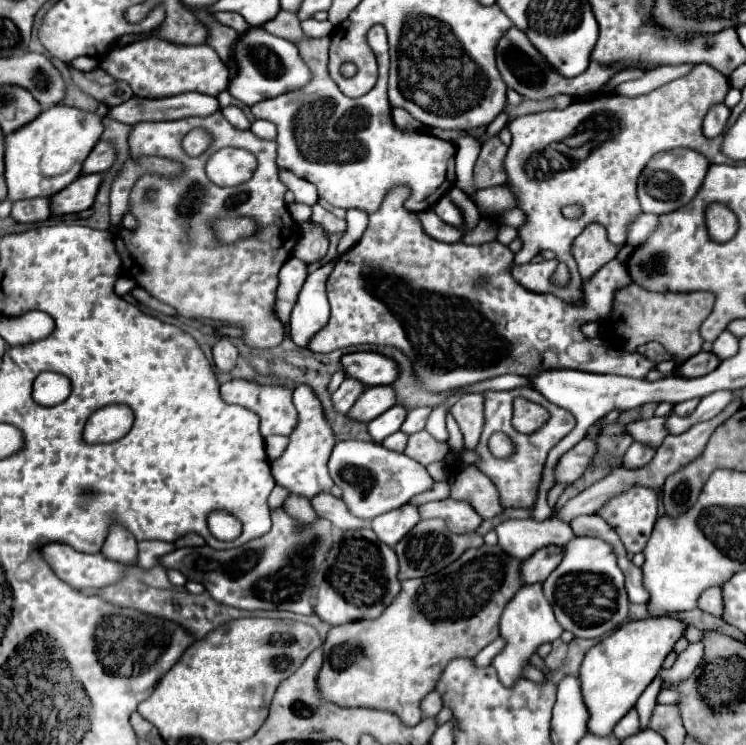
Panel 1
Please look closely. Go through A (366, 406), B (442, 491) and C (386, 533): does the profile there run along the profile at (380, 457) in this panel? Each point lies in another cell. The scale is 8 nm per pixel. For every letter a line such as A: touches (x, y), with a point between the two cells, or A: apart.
A: apart
B: touches (423, 492)
C: touches (388, 511)

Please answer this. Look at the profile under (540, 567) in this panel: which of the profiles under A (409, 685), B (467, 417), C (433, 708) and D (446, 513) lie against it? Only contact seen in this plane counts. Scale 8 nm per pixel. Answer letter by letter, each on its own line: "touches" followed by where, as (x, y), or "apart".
A: touches (520, 573)
B: apart
C: apart
D: apart

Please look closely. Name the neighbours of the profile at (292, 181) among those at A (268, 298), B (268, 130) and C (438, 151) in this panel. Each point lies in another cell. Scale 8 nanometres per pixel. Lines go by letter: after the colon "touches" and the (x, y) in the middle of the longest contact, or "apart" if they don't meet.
A: touches (282, 181)
B: apart
C: touches (303, 178)

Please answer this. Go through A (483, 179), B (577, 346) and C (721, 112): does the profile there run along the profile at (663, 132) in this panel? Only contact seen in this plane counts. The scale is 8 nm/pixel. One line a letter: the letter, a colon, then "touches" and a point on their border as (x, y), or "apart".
A: touches (503, 166)
B: touches (544, 292)
C: touches (703, 122)

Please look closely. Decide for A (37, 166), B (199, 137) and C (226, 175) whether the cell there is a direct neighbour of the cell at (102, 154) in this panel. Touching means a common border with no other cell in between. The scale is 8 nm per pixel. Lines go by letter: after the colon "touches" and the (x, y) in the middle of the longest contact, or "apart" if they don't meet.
A: touches (87, 156)
B: apart
C: apart

